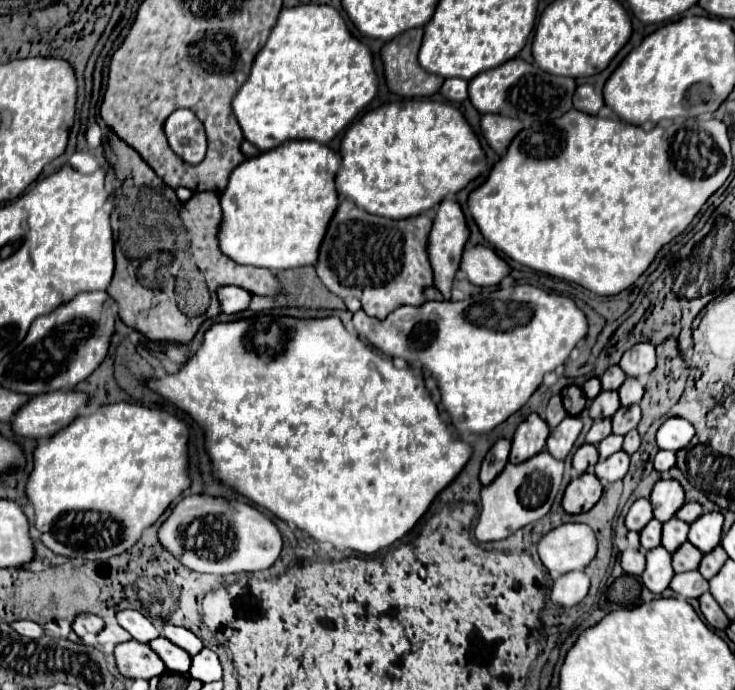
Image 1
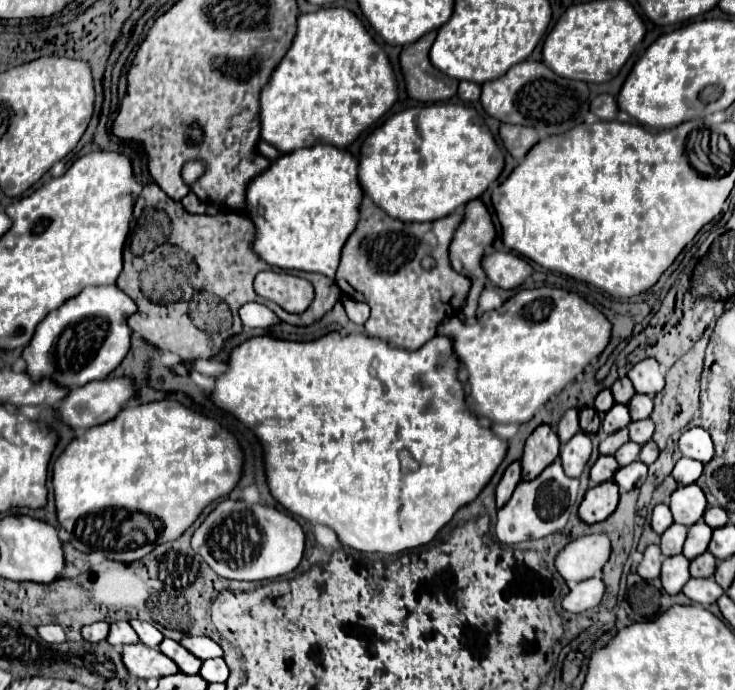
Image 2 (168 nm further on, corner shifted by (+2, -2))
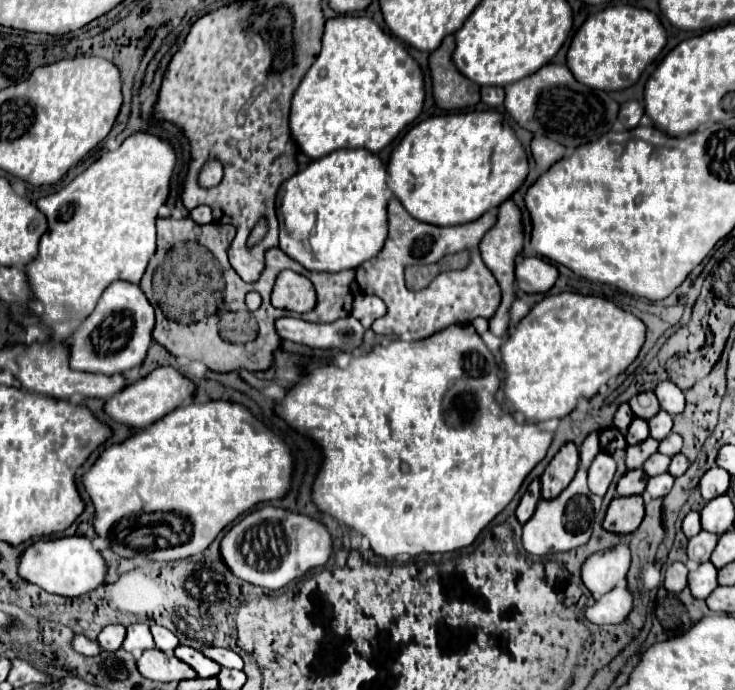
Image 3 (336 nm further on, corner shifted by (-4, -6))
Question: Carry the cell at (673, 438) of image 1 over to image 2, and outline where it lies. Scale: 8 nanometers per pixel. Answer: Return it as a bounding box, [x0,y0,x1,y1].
[677,427,713,461]

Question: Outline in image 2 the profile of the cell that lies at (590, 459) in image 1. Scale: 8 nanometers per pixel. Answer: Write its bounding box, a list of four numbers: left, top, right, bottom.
[589,455,617,485]

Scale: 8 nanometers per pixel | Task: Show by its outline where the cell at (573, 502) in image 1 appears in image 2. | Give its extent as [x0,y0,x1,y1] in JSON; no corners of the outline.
[577,481,619,523]

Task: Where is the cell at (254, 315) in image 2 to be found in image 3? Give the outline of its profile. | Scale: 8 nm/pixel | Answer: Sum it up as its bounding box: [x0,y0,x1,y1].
[277,315,365,353]

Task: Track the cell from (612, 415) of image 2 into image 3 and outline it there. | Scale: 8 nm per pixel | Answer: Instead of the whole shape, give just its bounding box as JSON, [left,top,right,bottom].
[625,417,649,445]

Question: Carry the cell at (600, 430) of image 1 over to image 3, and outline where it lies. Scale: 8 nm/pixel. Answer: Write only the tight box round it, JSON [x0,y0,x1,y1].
[627,439,659,469]

